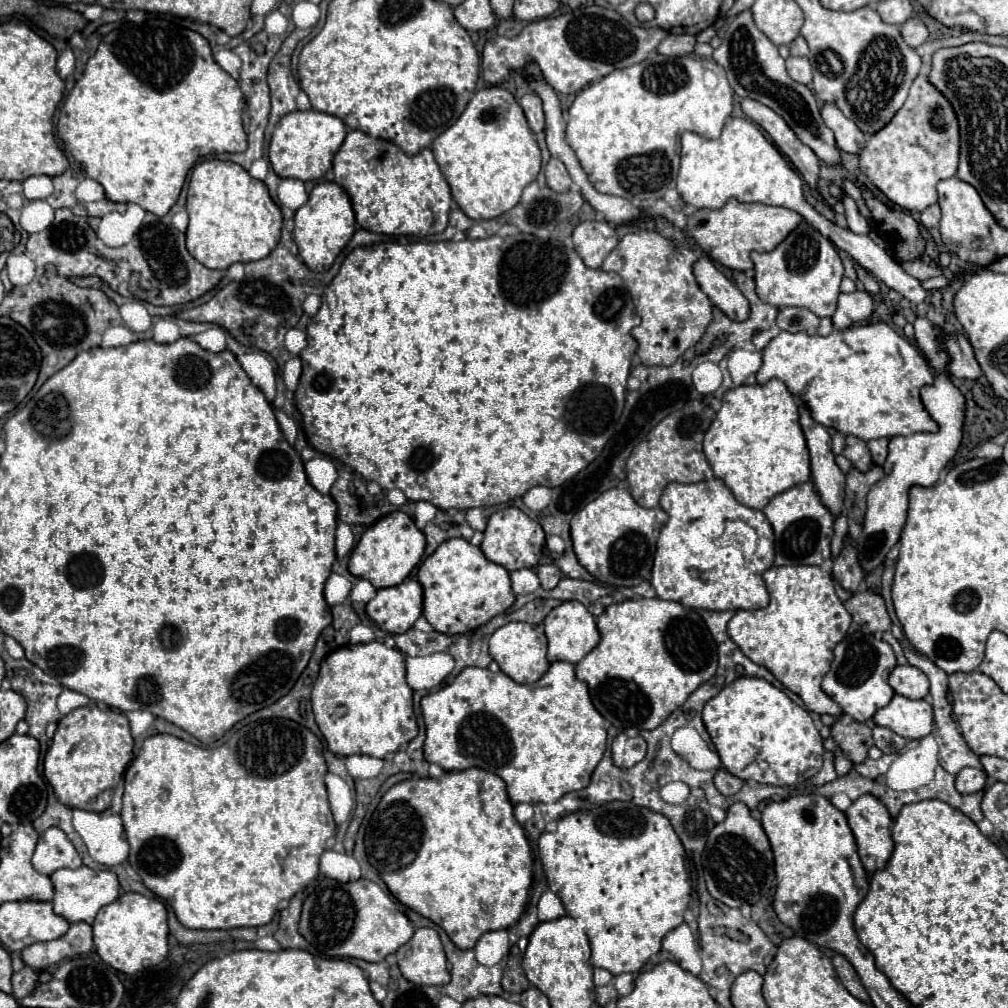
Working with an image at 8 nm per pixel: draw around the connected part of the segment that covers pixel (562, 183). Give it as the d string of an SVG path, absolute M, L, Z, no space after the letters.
M557 157L549 159L549 163L545 167L545 177L547 177L547 185L557 193L567 191L571 187L571 177L569 177L565 165Z

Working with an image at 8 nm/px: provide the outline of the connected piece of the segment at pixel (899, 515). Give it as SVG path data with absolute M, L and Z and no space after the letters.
M917 317L915 323L915 341L931 367L935 381L927 387L921 387L921 401L925 411L935 419L939 425L937 433L913 433L909 437L891 437L889 439L889 455L883 465L885 477L871 487L867 495L867 513L865 513L865 523L863 523L863 533L857 539L859 547L859 563L865 571L875 569L881 565L891 551L891 547L899 541L901 531L905 527L907 519L907 507L909 507L909 489L919 485L919 487L931 487L937 479L941 469L955 457L961 439L963 439L963 421L965 421L965 397L963 393L953 385L951 375L949 375L949 355L943 347L941 341L941 331L927 319L927 317Z

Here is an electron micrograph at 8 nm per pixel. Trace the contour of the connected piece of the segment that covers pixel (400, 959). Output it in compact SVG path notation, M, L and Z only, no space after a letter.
M421 927L409 943L397 949L397 965L403 977L415 985L445 985L449 983L447 957L435 929Z

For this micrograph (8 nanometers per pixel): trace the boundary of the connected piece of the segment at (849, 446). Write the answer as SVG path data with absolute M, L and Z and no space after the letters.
M847 435L843 455L853 463L855 469L859 469L859 471L869 471L871 469L871 455L869 455L869 449L867 449L865 441L861 441L853 435Z

